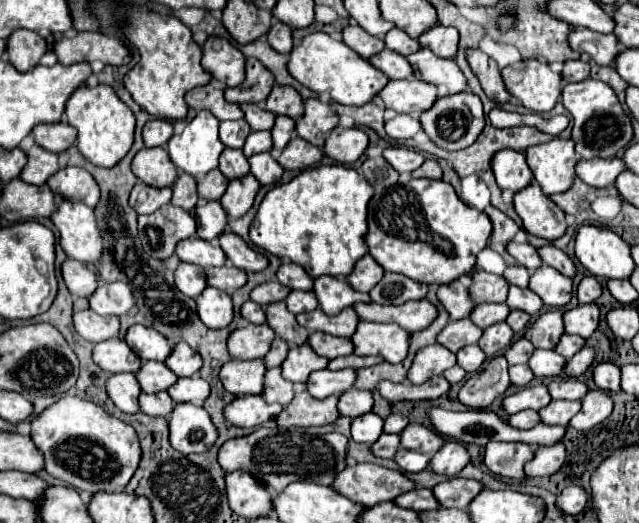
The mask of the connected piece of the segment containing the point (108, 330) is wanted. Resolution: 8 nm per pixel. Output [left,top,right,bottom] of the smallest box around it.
[74,309,120,343]

